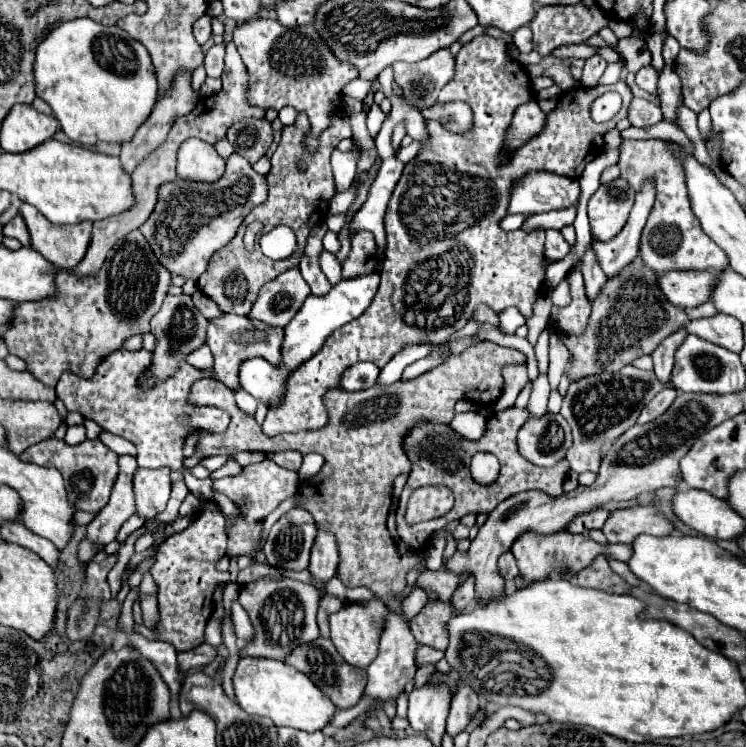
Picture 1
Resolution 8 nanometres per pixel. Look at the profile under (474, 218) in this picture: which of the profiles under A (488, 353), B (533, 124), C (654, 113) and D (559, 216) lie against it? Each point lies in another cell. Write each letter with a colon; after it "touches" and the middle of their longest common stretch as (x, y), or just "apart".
A: touches (288, 432)
B: touches (510, 122)
C: touches (628, 107)
D: touches (533, 230)

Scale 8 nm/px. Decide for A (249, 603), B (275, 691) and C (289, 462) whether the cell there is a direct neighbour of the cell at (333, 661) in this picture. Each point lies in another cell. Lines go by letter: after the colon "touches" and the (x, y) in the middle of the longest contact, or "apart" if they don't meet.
A: touches (300, 645)
B: touches (312, 681)
C: apart

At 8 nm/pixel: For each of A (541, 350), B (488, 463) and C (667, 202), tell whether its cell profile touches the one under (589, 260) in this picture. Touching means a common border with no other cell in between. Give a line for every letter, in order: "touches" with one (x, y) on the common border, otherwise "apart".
A: apart
B: apart
C: apart

